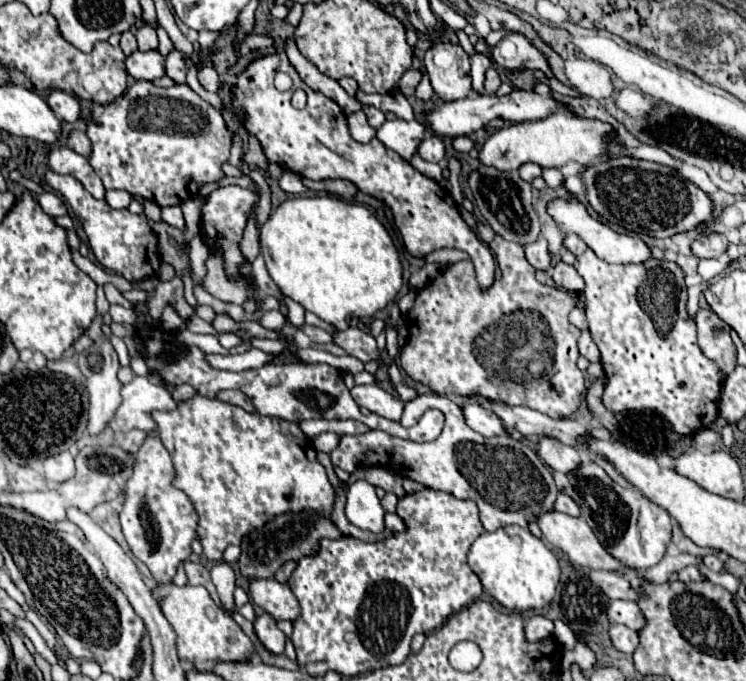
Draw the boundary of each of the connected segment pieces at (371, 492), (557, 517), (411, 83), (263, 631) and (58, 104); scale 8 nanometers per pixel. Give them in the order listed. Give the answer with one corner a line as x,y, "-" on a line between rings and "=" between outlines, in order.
366,480
354,482
346,492
346,518
370,532
382,532
384,530
384,510
380,506
380,498
376,496
376,490
=
552,510
552,512
546,512
546,514
542,514
542,516
538,518
538,526
540,526
542,534
544,534
544,540
550,542
552,546
560,548
560,550
570,558
570,562
574,562
574,564
578,564
578,566
582,566
582,568
590,568
590,570
618,570
618,572
624,570
624,566
622,566
618,560
614,560
614,558
602,548
602,544
598,542
596,534
592,532
592,528
590,528
582,518
568,516
568,514
564,514
564,512
=
410,68
410,70
402,76
402,80
398,82
398,90
400,90
402,94
406,94
406,96
412,96
414,90
416,90
416,86
418,86
418,82
420,82
420,78
422,78
422,72
416,70
416,68
=
260,614
256,620
254,620
254,630
258,634
258,638
262,640
262,644
274,652
274,654
280,654
284,652
284,632
276,626
276,620
268,614
=
52,90
46,98
48,106
52,108
52,112
66,120
66,122
74,122
80,116
80,102
76,96
72,96
70,92
64,90

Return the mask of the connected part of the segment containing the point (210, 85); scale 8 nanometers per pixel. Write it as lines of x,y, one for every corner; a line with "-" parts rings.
202,66
200,70
198,70
198,80
200,80
200,84
206,88
206,90
210,90
210,92
216,92
218,90
218,74
216,74
216,70
214,68
208,68
208,66

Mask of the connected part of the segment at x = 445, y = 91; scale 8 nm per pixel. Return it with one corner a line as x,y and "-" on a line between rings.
438,42
424,56
424,68
430,74
434,92
446,100
460,100
472,92
470,56
450,42

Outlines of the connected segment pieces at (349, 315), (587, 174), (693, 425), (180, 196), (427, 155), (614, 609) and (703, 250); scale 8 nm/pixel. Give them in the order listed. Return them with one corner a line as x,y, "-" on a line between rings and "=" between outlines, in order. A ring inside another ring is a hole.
336,196
284,200
260,226
260,246
264,256
268,254
266,260
270,262
266,262
266,268
280,292
338,330
346,330
352,318
368,318
384,310
402,288
402,264
386,228
362,204
=
614,156
586,166
580,172
580,180
594,212
626,232
646,234
652,238
670,238
674,234
692,232
714,220
714,204
708,194
676,170
656,162
632,156
=
590,248
576,256
574,268
584,278
586,316
590,334
600,348
602,366
608,378
604,406
612,412
652,408
666,416
678,434
696,434
708,428
718,414
720,370
696,344
696,324
686,312
684,272
674,262
650,258
644,264
610,264
600,260
=
146,80
134,82
122,98
94,116
86,134
92,142
88,162
104,182
104,188
126,190
158,206
182,204
196,196
202,184
218,182
224,176
222,164
228,162
232,146
222,114
186,82
170,88
156,88
-
174,100
182,100
180,122
176,118
178,102
=
428,134
428,136
422,140
422,144
420,144
420,148
418,148
418,154
420,154
424,160
428,160
428,162
442,162
446,152
444,152
442,140
440,140
438,136
434,136
434,134
=
612,600
608,608
608,618
614,624
624,624
632,630
644,628
644,614
640,612
640,606
636,602
626,600
=
710,232
710,234
704,234
700,236
694,244
692,244
692,252
698,256
698,258
720,258
726,248
728,248
728,238
724,234
718,234
718,232

